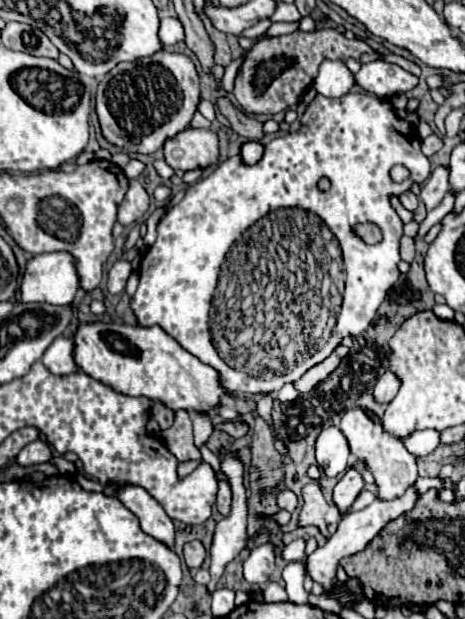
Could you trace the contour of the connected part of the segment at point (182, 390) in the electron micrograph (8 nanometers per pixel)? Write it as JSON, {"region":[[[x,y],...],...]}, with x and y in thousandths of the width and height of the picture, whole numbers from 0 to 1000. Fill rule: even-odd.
{"region":[[[172,523],[159,543],[159,578],[176,601],[241,630],[275,640],[310,640],[344,646],[366,662],[400,662],[404,669],[452,669],[495,633],[477,624],[473,604],[396,565],[344,527],[275,527],[275,523]]]}

